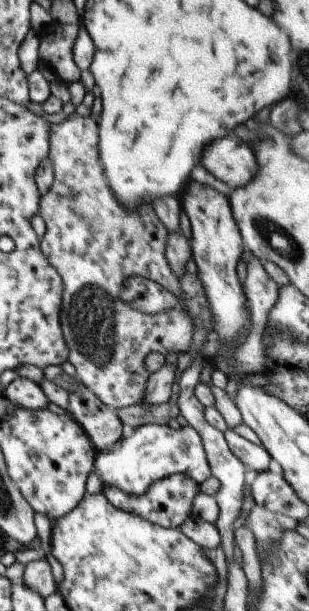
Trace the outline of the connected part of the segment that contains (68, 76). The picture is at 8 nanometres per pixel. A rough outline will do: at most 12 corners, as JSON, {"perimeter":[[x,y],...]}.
{"perimeter":[[51,21],[40,36],[39,61],[63,83],[80,81],[73,59],[79,24]]}

